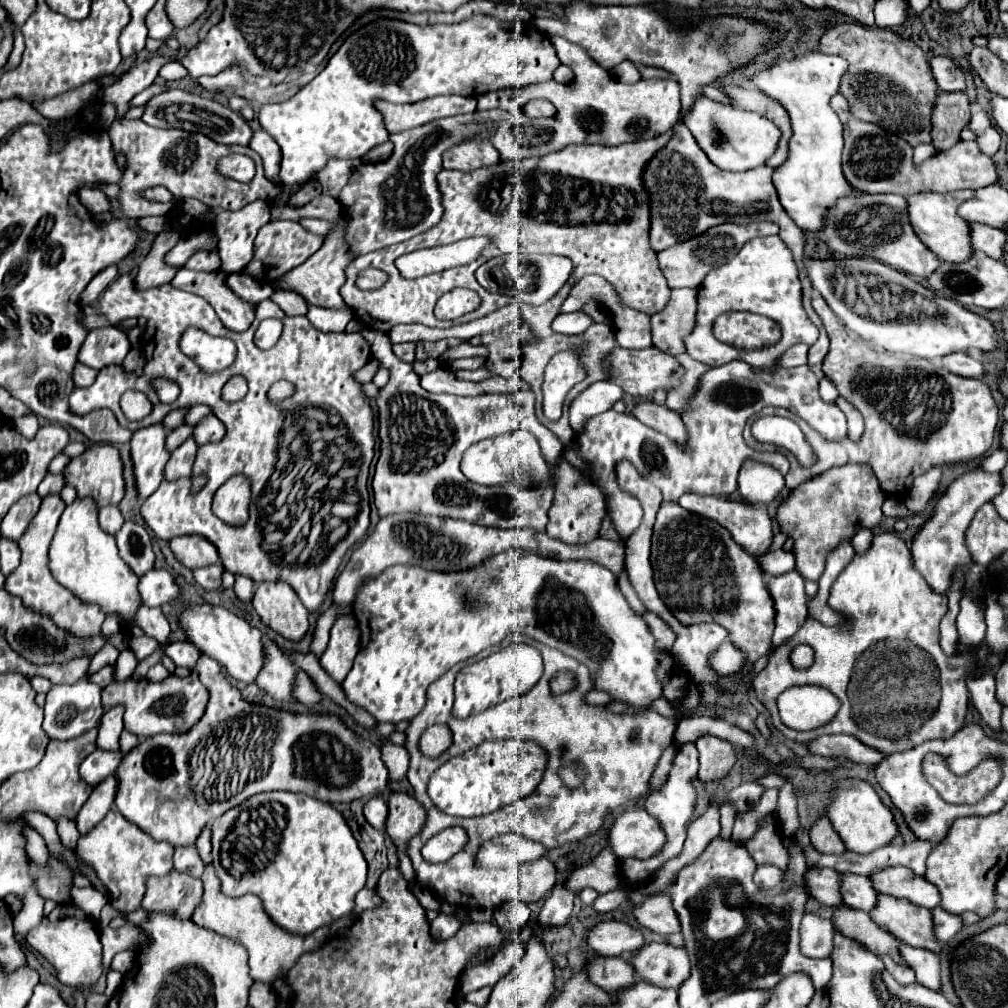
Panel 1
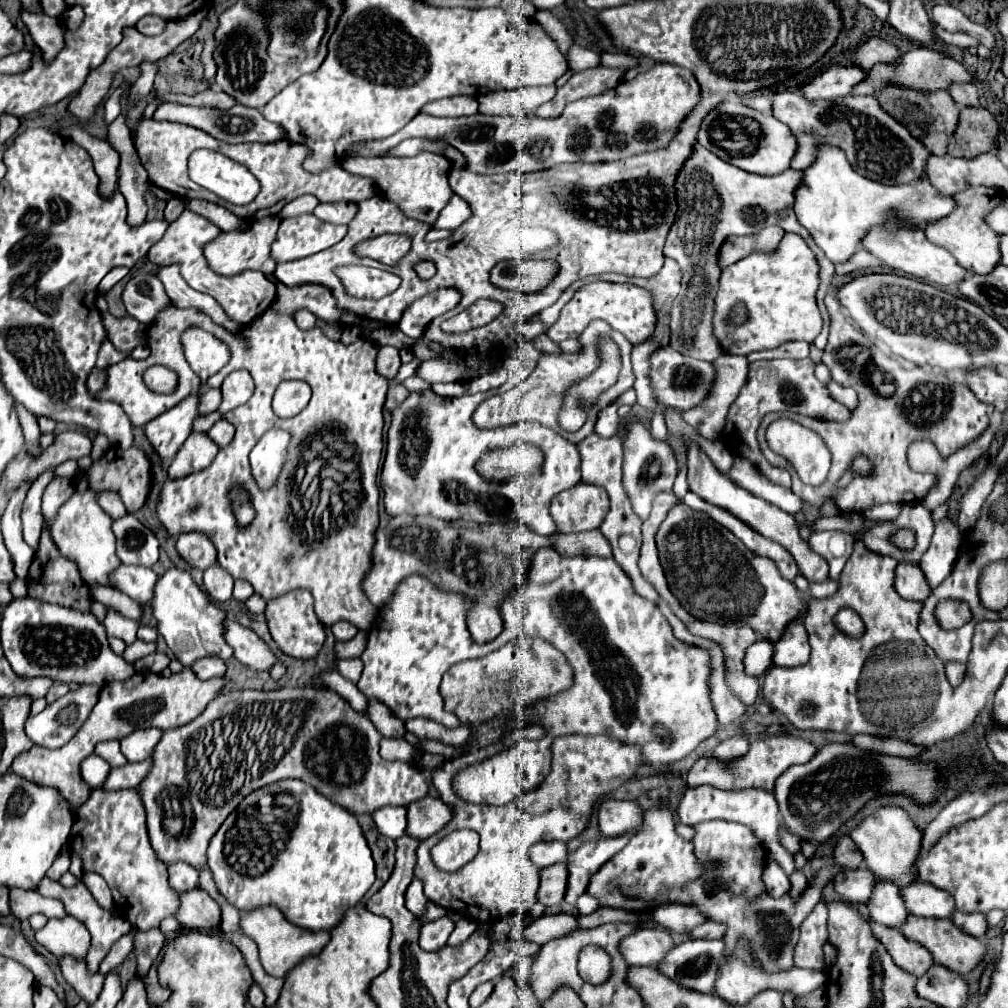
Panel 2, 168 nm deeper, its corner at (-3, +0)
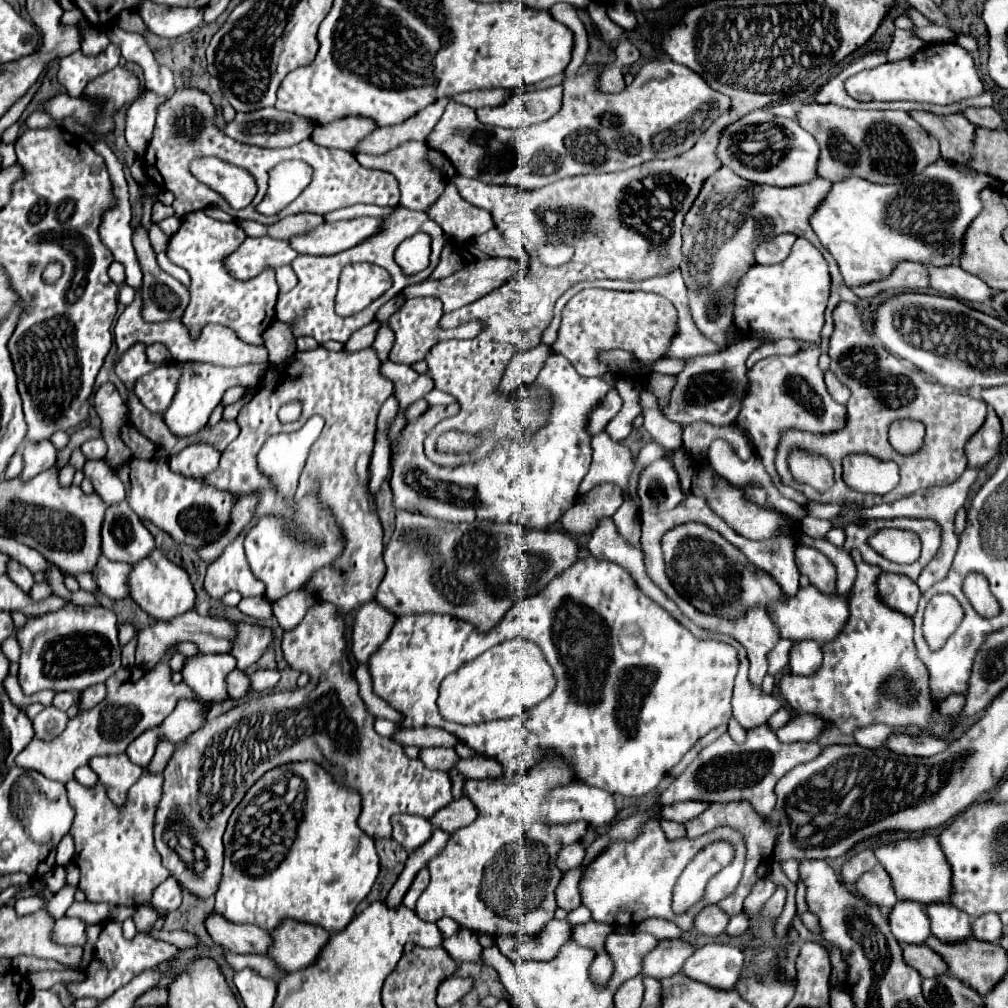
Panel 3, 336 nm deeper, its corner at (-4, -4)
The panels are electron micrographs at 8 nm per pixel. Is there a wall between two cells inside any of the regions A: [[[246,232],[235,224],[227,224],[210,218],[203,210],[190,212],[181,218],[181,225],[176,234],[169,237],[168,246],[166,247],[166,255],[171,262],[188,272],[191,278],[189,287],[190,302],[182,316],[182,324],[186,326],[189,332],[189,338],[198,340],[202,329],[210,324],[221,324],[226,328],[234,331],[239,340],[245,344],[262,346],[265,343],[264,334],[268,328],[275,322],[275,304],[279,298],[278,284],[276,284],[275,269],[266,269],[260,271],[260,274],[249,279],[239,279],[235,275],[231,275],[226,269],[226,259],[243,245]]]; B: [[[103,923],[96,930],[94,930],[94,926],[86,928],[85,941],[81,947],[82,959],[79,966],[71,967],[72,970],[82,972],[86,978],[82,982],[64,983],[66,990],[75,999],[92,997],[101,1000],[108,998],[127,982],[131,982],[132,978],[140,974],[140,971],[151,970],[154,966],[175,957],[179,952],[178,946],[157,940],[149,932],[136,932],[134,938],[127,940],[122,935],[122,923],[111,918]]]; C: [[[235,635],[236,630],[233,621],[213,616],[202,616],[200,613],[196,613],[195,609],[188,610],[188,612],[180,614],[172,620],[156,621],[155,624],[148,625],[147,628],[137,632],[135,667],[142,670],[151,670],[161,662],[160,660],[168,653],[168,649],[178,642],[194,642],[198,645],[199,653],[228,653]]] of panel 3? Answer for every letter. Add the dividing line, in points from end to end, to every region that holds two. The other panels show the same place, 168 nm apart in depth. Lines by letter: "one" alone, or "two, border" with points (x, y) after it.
A: one
B: one
C: one

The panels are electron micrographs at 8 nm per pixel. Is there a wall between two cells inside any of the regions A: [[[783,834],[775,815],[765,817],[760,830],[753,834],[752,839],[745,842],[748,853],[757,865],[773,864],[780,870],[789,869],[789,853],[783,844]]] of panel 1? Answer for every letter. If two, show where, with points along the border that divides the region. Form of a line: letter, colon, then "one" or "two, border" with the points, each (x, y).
A: one

